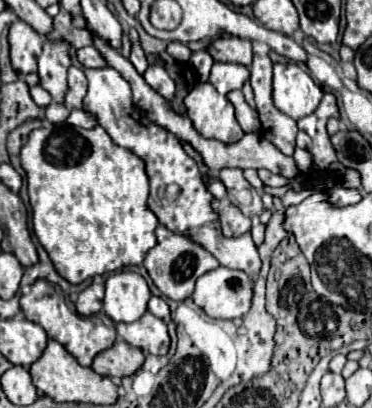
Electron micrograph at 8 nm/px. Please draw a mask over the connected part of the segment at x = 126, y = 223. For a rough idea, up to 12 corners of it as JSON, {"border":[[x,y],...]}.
{"border":[[101,126],[21,148],[33,231],[81,284],[157,244],[145,162]]}

